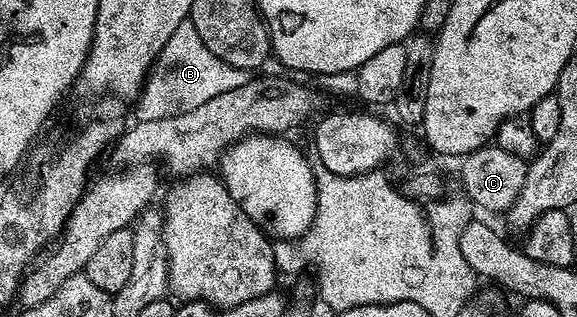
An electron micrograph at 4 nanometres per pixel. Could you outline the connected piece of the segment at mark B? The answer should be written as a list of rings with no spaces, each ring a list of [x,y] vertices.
[[[188,18],[181,22],[181,26],[177,26],[177,30],[173,30],[169,42],[165,42],[165,46],[159,51],[159,57],[151,65],[143,90],[134,105],[136,117],[139,120],[156,120],[175,116],[179,112],[197,110],[197,106],[209,102],[209,98],[217,98],[217,94],[225,94],[229,90],[237,90],[237,86],[245,86],[247,79],[247,70],[237,69],[228,62],[223,62],[201,42],[196,27]]]

